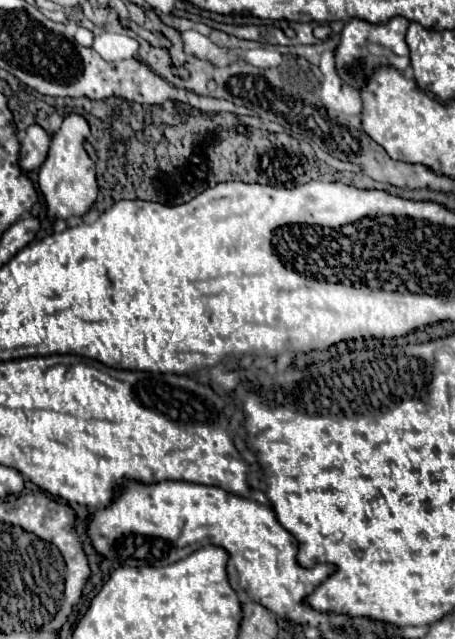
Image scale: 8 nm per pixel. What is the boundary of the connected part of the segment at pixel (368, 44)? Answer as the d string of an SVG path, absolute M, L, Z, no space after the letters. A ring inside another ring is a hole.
M393 17L385 25L371 25L361 19L351 19L345 23L341 31L341 41L335 49L335 69L337 75L341 77L343 83L351 85L355 91L361 91L369 77L379 69L379 67L395 67L397 71L407 69L407 59L409 59L409 47L405 43L405 33L407 33L409 21L405 17Z

